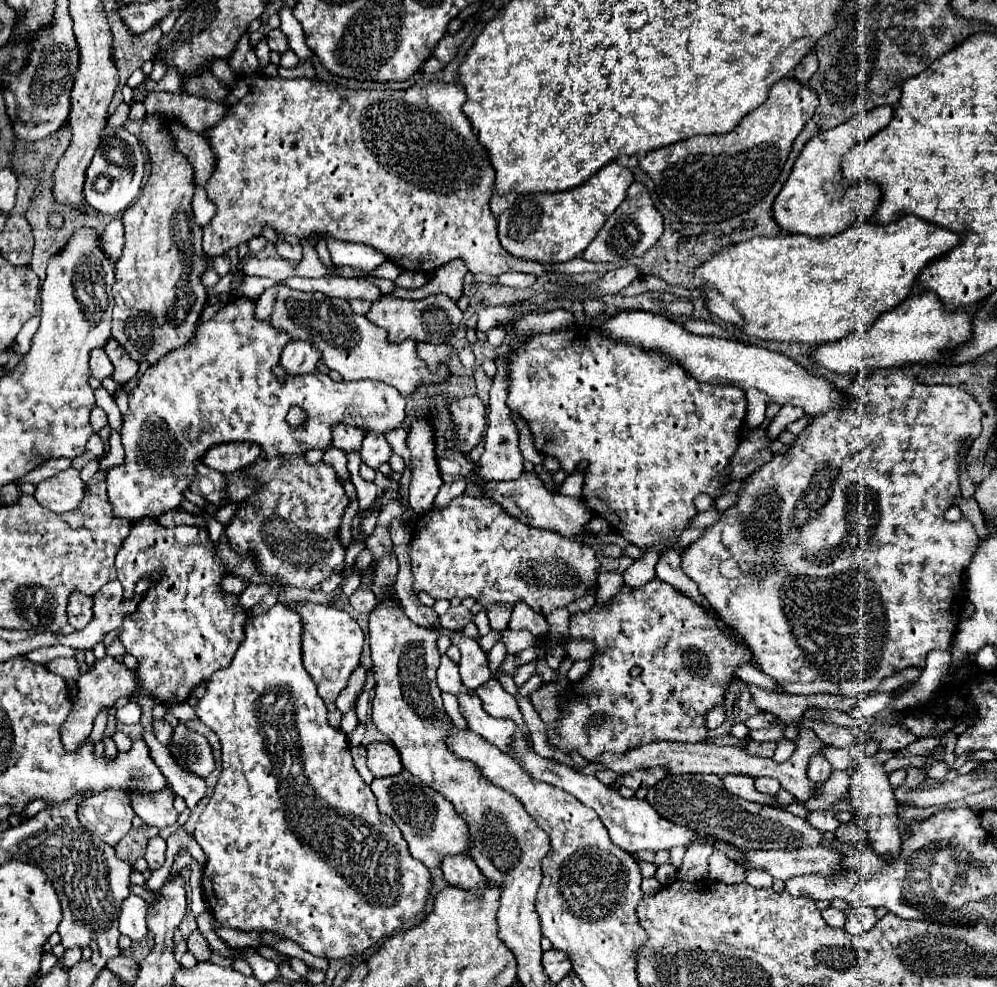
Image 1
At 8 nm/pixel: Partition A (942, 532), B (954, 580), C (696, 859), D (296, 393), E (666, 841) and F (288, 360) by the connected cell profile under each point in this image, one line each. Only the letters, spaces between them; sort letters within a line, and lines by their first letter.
A B
C
D
E
F

